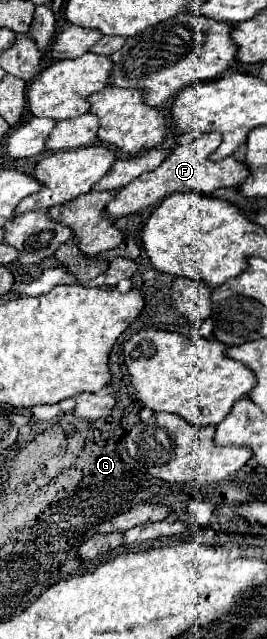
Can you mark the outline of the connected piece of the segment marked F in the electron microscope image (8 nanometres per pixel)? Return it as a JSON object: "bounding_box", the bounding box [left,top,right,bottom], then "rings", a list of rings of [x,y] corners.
{"bounding_box":[106,132,248,218],"rings":[[[210,132],[210,134],[198,136],[196,140],[192,140],[188,144],[176,146],[170,152],[170,156],[162,162],[162,166],[158,166],[152,172],[146,172],[146,174],[138,176],[128,186],[124,186],[124,188],[118,190],[116,198],[106,206],[108,216],[120,218],[120,216],[136,214],[136,212],[140,212],[144,208],[150,208],[152,204],[158,204],[160,200],[164,200],[166,196],[170,196],[174,192],[212,194],[218,188],[240,186],[248,178],[248,166],[244,164],[244,160],[240,156],[228,156],[228,158],[218,160],[218,162],[210,160],[212,152],[220,146],[220,140],[222,140],[220,132]]]}

